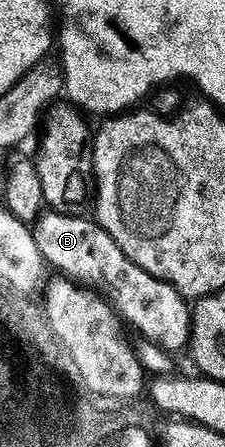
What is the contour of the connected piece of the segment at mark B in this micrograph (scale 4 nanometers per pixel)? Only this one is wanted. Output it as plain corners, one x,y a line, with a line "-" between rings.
49,211
49,214
35,225
35,236
39,251
45,257
46,266
58,269
69,277
77,277
81,285
102,293
104,299
117,311
122,322
134,325
147,340
169,353
177,353
180,349
188,350
193,335
194,314
191,312
191,305
186,298
182,297
173,286
166,281
160,281
143,271
134,263
129,256
121,249
116,239
110,235
104,227
93,221
84,221
84,216
70,215
65,211

